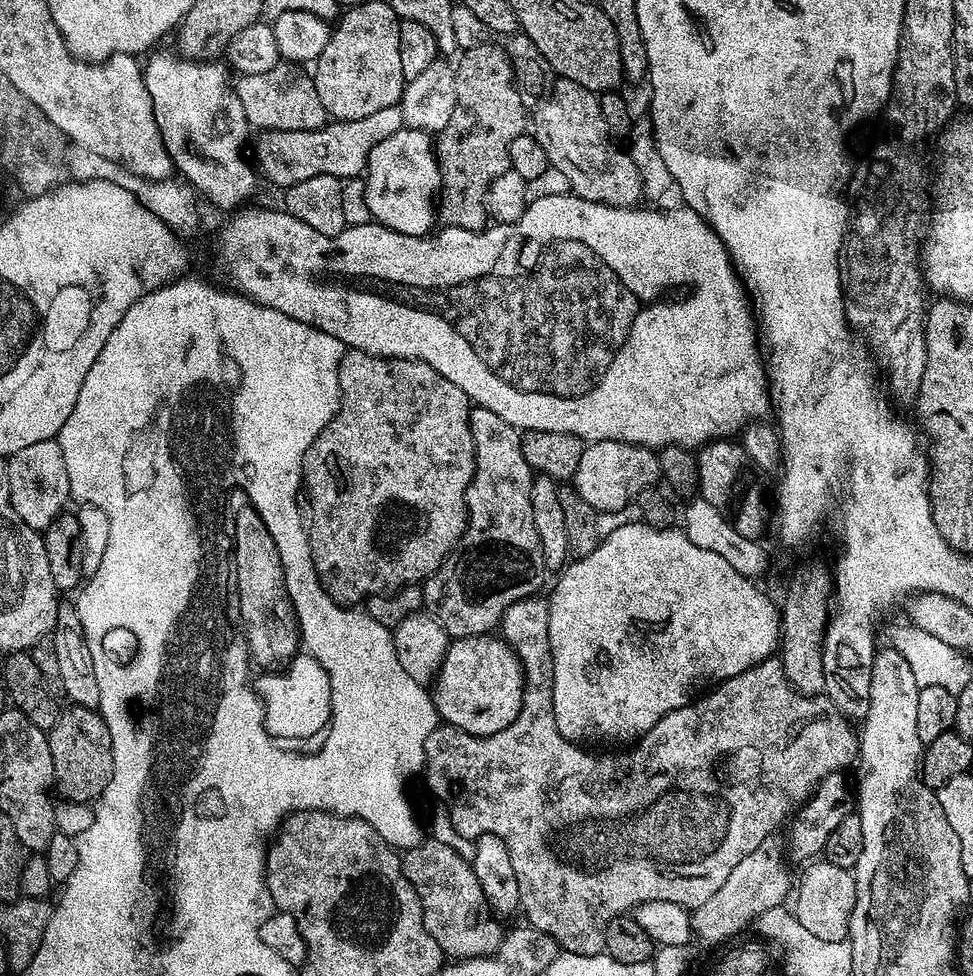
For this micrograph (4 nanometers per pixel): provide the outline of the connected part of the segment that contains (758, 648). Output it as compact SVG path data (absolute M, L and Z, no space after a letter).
M643 522L618 526L618 530L607 533L607 535L601 539L600 545L598 545L593 552L573 559L571 563L555 577L555 580L556 585L553 586L552 593L547 593L546 596L548 601L548 633L550 634L550 650L552 651L552 709L554 710L554 722L558 722L558 730L562 734L562 738L571 740L574 744L579 744L581 746L587 744L592 745L598 743L599 740L605 740L606 743L612 744L608 746L624 746L627 745L624 744L627 740L629 740L629 742L635 742L639 740L640 737L646 735L663 716L689 703L690 697L693 695L691 692L694 691L695 688L705 687L704 689L707 689L709 686L719 684L722 680L734 678L738 674L742 674L742 670L750 670L754 666L758 666L763 660L769 659L780 647L781 609L778 607L777 601L775 604L766 593L759 592L759 590L752 585L755 583L753 583L749 577L738 574L738 570L734 570L734 566L730 566L730 562L725 562L724 559L718 558L718 554L713 554L710 550L702 550L702 546L694 546L694 542L690 542L690 538L686 533L676 526L670 528L655 528Z

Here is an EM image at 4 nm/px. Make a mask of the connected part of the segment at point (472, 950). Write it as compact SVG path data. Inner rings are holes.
M431 838L415 844L403 853L404 877L418 894L426 930L430 930L430 938L438 942L445 957L469 960L490 956L500 948L506 935L505 929L500 929L499 919L496 921L488 917L484 891L472 865L454 849L452 844L440 844Z

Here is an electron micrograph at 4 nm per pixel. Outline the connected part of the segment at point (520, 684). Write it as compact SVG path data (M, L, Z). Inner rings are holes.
M499 635L461 636L449 643L444 655L444 662L436 673L434 689L431 693L432 703L436 706L437 717L442 718L445 725L462 730L471 736L489 736L498 734L518 718L522 710L524 697L524 668L514 650Z

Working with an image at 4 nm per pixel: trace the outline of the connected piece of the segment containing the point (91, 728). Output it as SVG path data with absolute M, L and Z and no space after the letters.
M68 706L58 722L47 729L50 758L54 762L54 788L63 799L91 805L99 800L114 774L110 730L95 708Z

